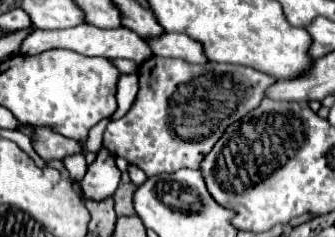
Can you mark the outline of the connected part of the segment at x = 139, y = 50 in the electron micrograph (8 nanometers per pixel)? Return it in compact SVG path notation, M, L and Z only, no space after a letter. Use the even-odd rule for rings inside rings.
M89 24L83 26L75 26L75 28L67 28L67 30L35 30L31 32L23 42L21 48L25 48L25 54L39 54L43 50L53 50L53 48L67 48L67 50L75 50L83 56L103 56L103 58L129 58L135 60L137 64L145 62L147 58L153 56L151 48L147 48L147 44L143 40L139 40L139 36L135 36L135 32L131 32L129 28L115 28L115 30L101 30Z

